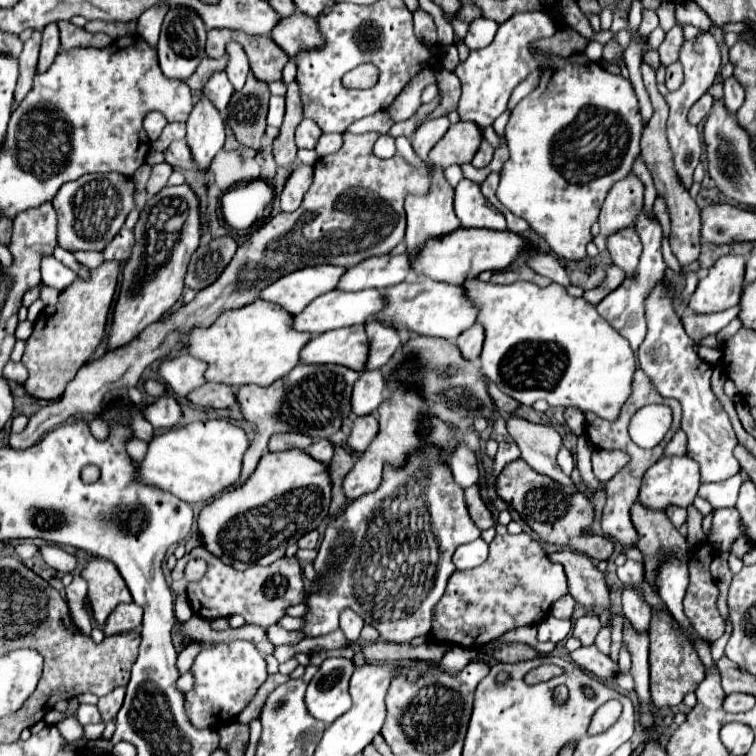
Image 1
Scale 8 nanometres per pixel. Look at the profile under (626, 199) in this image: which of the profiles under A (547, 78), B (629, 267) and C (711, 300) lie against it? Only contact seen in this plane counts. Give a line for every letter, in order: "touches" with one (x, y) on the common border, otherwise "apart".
A: touches (607, 193)
B: touches (619, 231)
C: apart

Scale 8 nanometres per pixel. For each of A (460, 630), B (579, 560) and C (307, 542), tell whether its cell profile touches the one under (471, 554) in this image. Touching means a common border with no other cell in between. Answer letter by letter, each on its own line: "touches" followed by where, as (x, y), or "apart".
A: touches (477, 565)
B: apart
C: apart

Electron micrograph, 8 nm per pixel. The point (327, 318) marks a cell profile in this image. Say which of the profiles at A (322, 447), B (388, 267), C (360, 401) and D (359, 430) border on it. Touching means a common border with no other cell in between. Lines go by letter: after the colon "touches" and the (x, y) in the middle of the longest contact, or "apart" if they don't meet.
A: apart
B: touches (359, 290)
C: apart
D: apart

